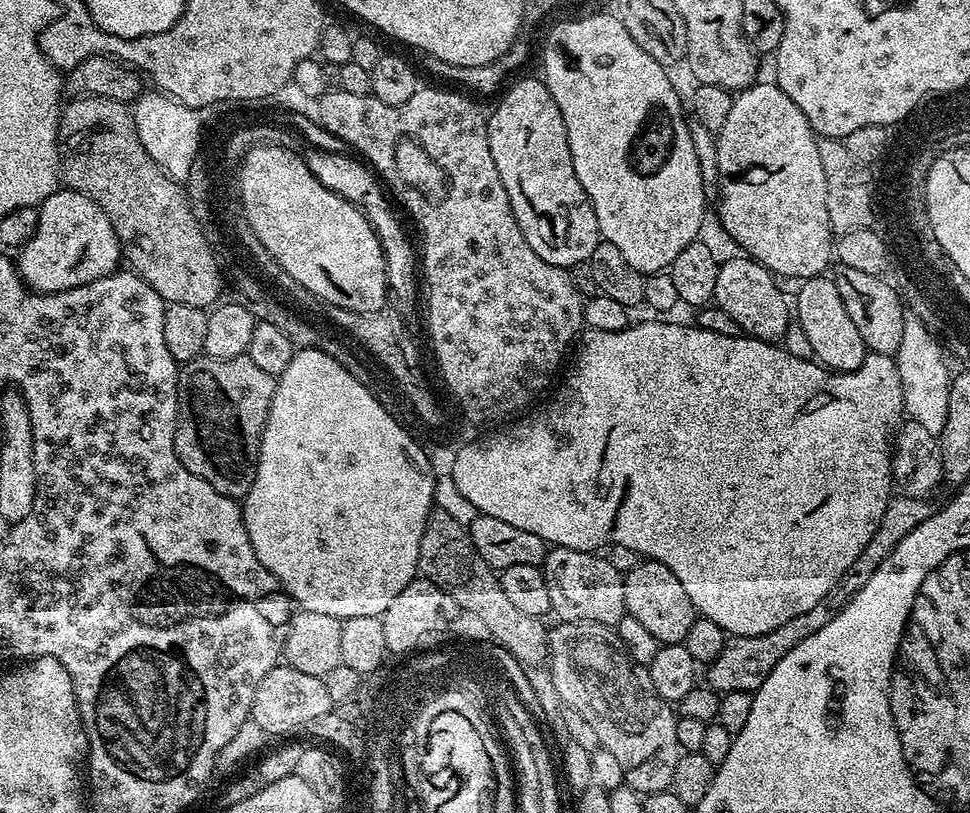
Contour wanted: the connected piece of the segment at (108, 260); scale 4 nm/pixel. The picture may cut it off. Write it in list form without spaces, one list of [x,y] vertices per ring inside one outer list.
[[[64,186],[54,194],[50,194],[50,198],[46,198],[44,203],[39,205],[38,211],[40,217],[36,223],[36,232],[18,252],[20,276],[33,292],[65,292],[94,282],[98,278],[111,276],[121,267],[120,239],[110,226],[110,218],[106,218],[102,206],[98,206],[94,198],[86,198],[86,194]]]

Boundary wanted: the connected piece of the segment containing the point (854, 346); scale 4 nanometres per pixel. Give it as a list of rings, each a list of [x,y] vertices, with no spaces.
[[[821,274],[812,276],[799,285],[800,288],[796,292],[796,300],[794,296],[794,320],[800,323],[800,328],[804,331],[804,340],[808,343],[808,348],[813,357],[825,368],[833,372],[853,372],[858,370],[858,366],[862,366],[862,362],[870,355],[867,346],[862,342],[862,334],[858,334],[858,329],[854,326],[850,313],[847,312],[842,298],[838,295],[838,286],[835,279],[831,275]]]

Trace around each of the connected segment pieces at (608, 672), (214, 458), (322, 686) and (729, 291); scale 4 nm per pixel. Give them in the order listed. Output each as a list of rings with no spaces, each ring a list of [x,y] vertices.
[[[560,622],[548,634],[547,667],[552,667],[552,688],[565,705],[567,711],[582,714],[586,722],[598,734],[600,747],[610,750],[614,759],[622,766],[624,784],[639,794],[666,792],[672,787],[674,766],[682,749],[676,729],[677,713],[669,701],[663,700],[650,682],[650,674],[645,665],[634,662],[622,646],[615,627],[606,624],[585,624],[583,622]]]
[[[203,354],[197,356],[194,360],[187,361],[179,369],[178,375],[180,378],[180,411],[176,417],[174,446],[182,466],[186,466],[186,470],[190,470],[190,474],[198,474],[198,478],[202,478],[202,482],[210,482],[210,486],[214,486],[214,490],[218,490],[218,494],[242,498],[248,493],[250,486],[256,480],[256,463],[260,457],[260,443],[264,437],[264,427],[268,421],[272,399],[276,393],[277,377],[266,374],[266,370],[261,370],[259,366],[254,366],[254,362],[250,362],[247,355],[242,355],[238,358],[214,358],[213,356],[205,356]]]
[[[281,662],[270,670],[270,674],[266,674],[266,678],[262,678],[262,682],[258,682],[250,719],[258,722],[258,726],[266,730],[269,738],[288,738],[291,737],[288,736],[291,732],[296,732],[299,728],[307,729],[315,719],[327,716],[333,708],[323,676],[302,674],[302,670],[294,670]]]
[[[739,254],[740,256],[732,256],[727,261],[721,263],[718,270],[718,282],[714,286],[714,294],[712,299],[715,307],[726,310],[726,314],[730,314],[730,318],[734,318],[734,322],[738,322],[741,333],[752,337],[754,340],[766,340],[769,342],[780,342],[784,335],[788,332],[788,320],[790,324],[790,300],[784,297],[784,292],[779,288],[777,277],[766,266],[762,266],[753,260],[747,254]]]

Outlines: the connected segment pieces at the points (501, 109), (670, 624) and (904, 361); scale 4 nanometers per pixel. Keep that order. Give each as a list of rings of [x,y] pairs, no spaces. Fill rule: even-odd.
[[[543,79],[520,80],[510,88],[499,97],[500,105],[492,116],[490,112],[487,117],[494,166],[498,166],[514,218],[534,254],[559,268],[575,269],[575,264],[591,261],[602,237],[594,206],[586,198],[578,174],[574,174],[562,110],[558,110],[558,102],[554,102]]]
[[[649,559],[624,576],[624,611],[636,618],[661,646],[683,644],[686,630],[690,630],[692,623],[698,619],[696,608],[690,602],[682,582],[678,582],[678,578],[674,578],[662,562]]]
[[[907,320],[904,323],[902,342],[894,353],[898,366],[898,374],[902,378],[904,391],[904,411],[914,423],[928,430],[930,434],[939,437],[942,426],[946,426],[946,410],[948,409],[948,385],[950,371],[944,361],[945,349],[937,335],[917,321]]]

